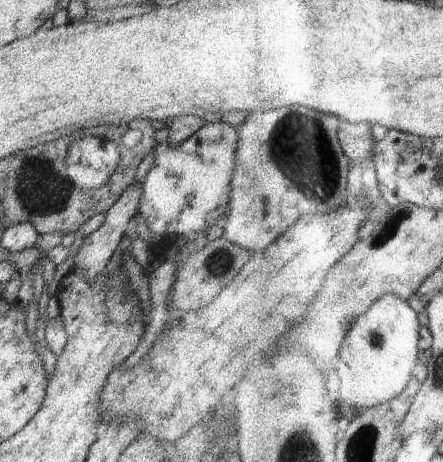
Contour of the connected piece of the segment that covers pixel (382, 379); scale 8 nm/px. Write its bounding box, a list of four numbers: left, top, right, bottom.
[339,294,423,408]

